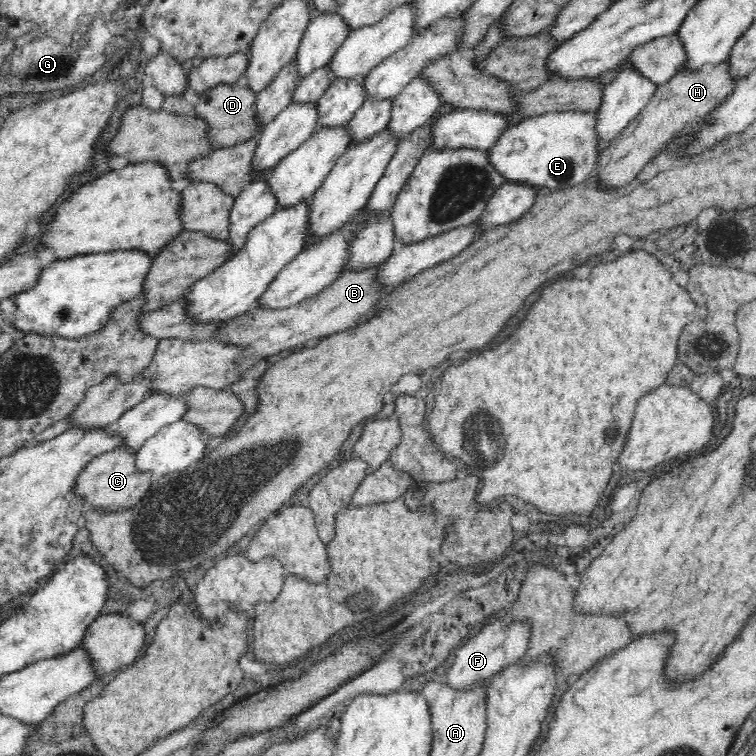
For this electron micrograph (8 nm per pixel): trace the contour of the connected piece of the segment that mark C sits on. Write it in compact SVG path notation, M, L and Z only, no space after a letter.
M118 448L102 454L89 462L88 466L80 472L72 486L76 501L84 502L92 513L111 514L124 513L132 506L139 504L141 498L152 488L154 477L149 473L140 473L136 469L136 454Z

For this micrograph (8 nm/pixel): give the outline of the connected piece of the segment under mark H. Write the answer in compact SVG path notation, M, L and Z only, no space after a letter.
M727 59L716 65L707 65L700 70L684 70L672 77L667 83L657 85L652 98L648 104L632 119L632 122L624 130L618 134L615 140L612 140L608 148L602 150L595 162L596 168L592 170L592 177L599 182L600 189L612 190L612 188L620 188L624 184L628 184L644 166L648 160L657 156L660 151L672 138L681 134L684 126L696 122L702 122L707 114L733 89L738 80L733 80L728 73Z

